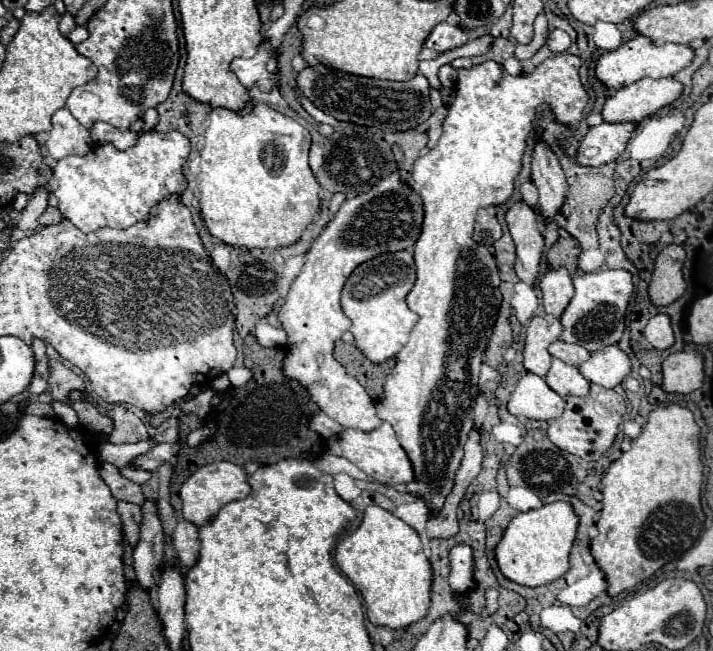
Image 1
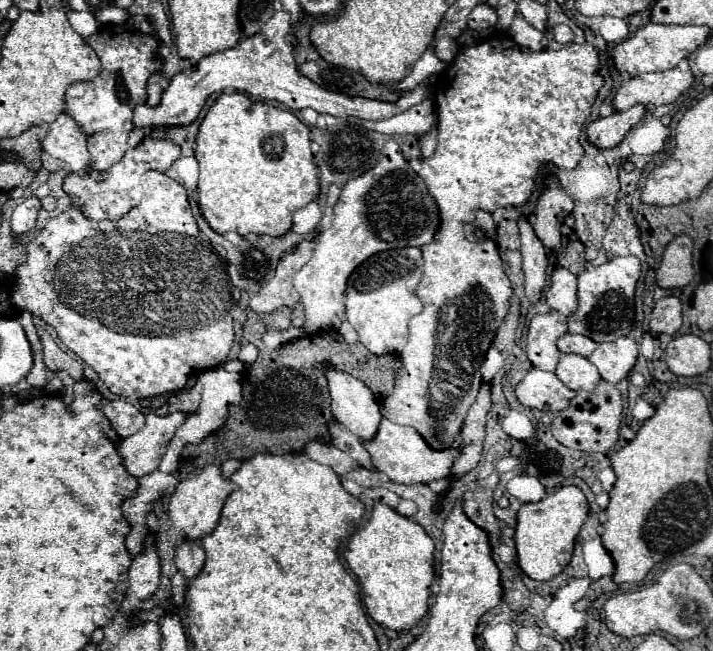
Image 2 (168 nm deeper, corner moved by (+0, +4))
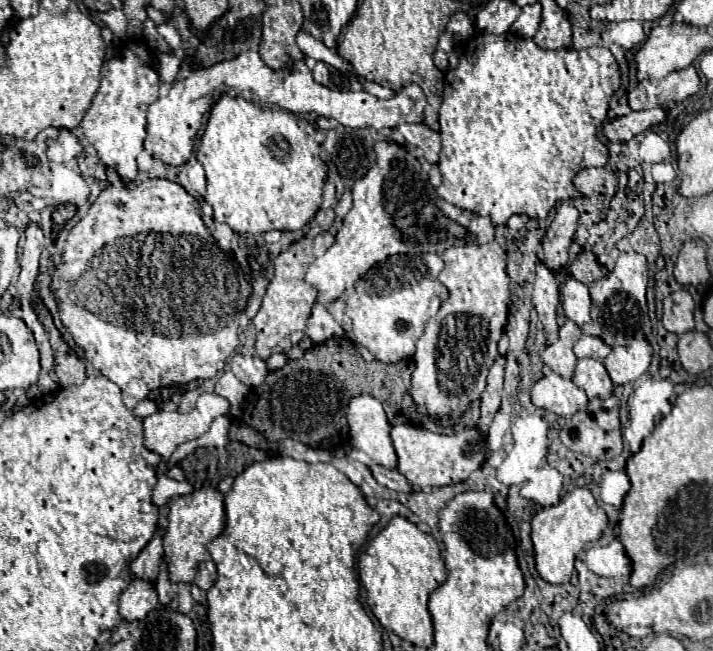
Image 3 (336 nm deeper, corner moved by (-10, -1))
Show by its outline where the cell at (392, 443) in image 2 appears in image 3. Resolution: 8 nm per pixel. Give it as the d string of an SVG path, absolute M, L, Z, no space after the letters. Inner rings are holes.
M399 424L391 430L393 446L397 452L397 470L407 476L407 480L415 488L429 488L429 486L447 486L457 484L469 478L471 472L481 468L487 454L487 440L479 434L477 428L465 428L457 434L439 434L427 428Z

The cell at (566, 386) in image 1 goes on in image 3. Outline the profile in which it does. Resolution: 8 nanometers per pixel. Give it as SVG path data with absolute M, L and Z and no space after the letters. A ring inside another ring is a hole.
M581 358L577 362L573 382L585 390L589 398L609 398L613 394L613 382L601 360Z

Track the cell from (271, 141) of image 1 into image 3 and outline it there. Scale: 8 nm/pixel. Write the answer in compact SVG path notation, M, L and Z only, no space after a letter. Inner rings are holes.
M223 94L211 108L209 118L207 118L207 126L205 132L201 136L199 148L197 148L197 160L203 164L205 168L205 178L207 178L207 192L201 196L211 208L213 208L213 218L217 222L225 222L229 224L237 234L263 234L267 230L301 230L319 210L321 206L321 194L323 194L323 184L327 178L327 166L321 160L319 152L321 146L315 142L315 126L309 124L305 118L287 112L287 110L271 110L269 106L261 106L261 104L253 104L249 100L245 100L243 96L229 96Z

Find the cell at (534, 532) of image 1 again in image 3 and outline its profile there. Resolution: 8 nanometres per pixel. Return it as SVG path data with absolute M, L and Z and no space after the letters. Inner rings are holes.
M581 486L571 490L559 504L539 510L531 520L531 528L533 528L531 538L533 538L533 546L535 546L537 572L541 574L541 578L547 580L549 584L569 582L569 578L573 574L575 556L583 550L583 546L589 540L599 540L605 526L607 526L605 510L597 504L591 490L581 488Z

